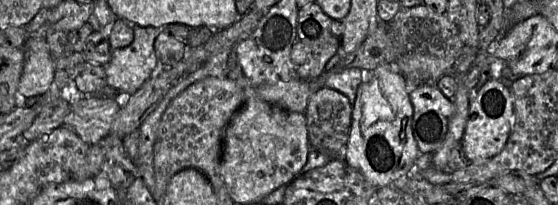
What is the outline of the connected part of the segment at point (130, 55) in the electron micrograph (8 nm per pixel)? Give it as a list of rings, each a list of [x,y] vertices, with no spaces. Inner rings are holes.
[[[126,22],[134,33],[132,43],[123,49],[112,49],[111,59],[104,66],[107,85],[113,87],[121,94],[121,99],[138,91],[148,81],[158,66],[155,52],[155,41],[163,29],[153,27],[139,27],[131,22]]]

